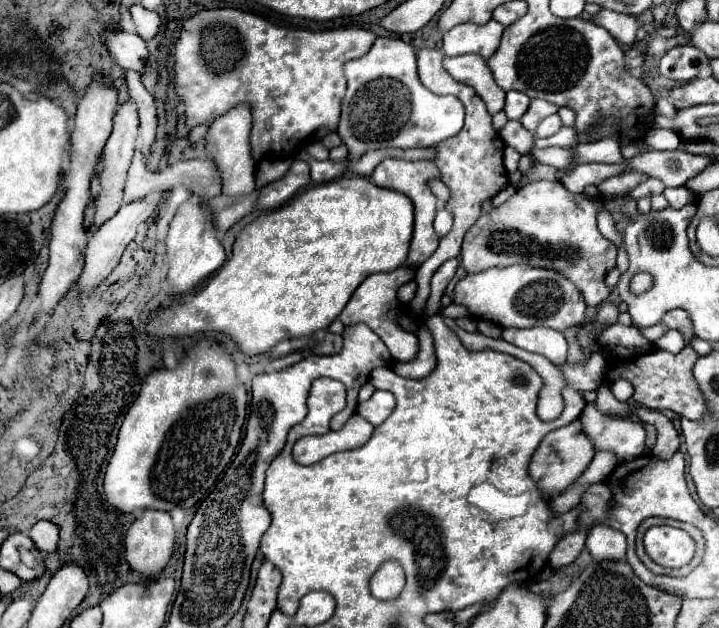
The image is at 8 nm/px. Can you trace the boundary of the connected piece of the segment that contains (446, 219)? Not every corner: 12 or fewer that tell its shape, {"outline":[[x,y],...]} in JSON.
{"outline":[[440,206],[434,228],[438,236],[446,236],[454,222],[452,212]]}

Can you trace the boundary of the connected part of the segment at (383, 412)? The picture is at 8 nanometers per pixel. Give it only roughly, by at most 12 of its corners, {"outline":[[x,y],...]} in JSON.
{"outline":[[376,390],[356,412],[372,426],[392,414],[396,402],[390,392]]}

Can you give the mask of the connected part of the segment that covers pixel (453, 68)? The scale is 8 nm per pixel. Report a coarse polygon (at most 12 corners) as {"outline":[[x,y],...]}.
{"outline":[[478,54],[444,56],[454,80],[474,88],[490,114],[504,108],[506,92]]}

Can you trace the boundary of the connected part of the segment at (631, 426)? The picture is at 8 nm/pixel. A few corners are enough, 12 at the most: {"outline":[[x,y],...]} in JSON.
{"outline":[[586,404],[580,422],[596,452],[620,462],[644,454],[641,422]]}

